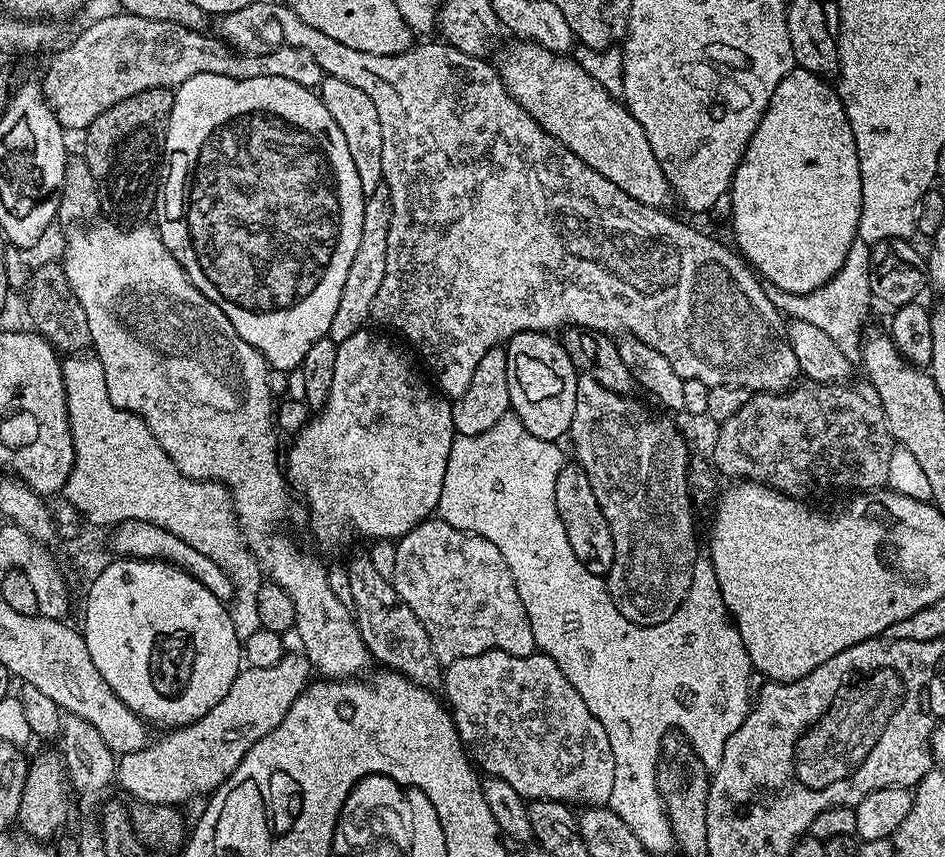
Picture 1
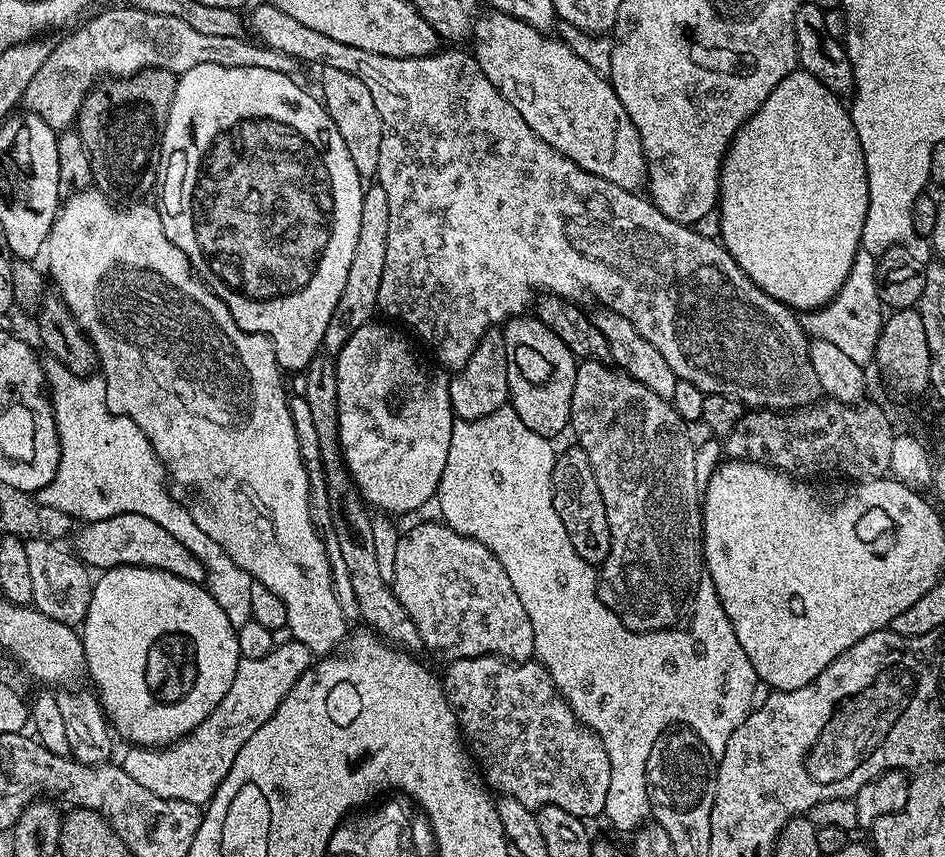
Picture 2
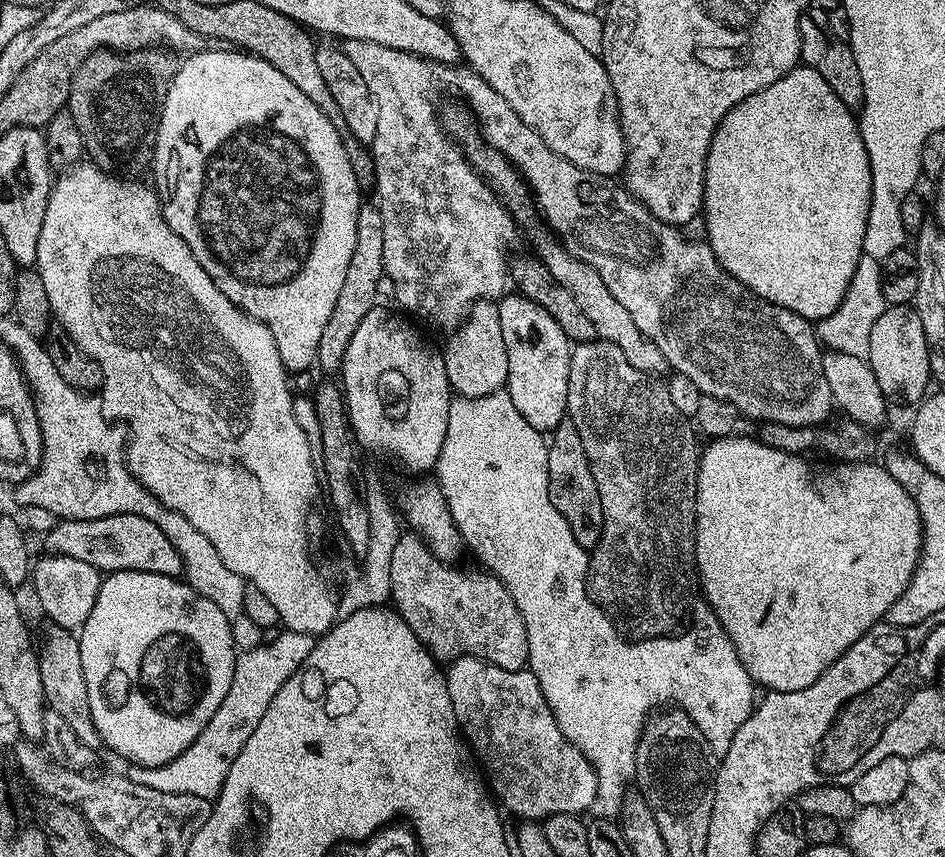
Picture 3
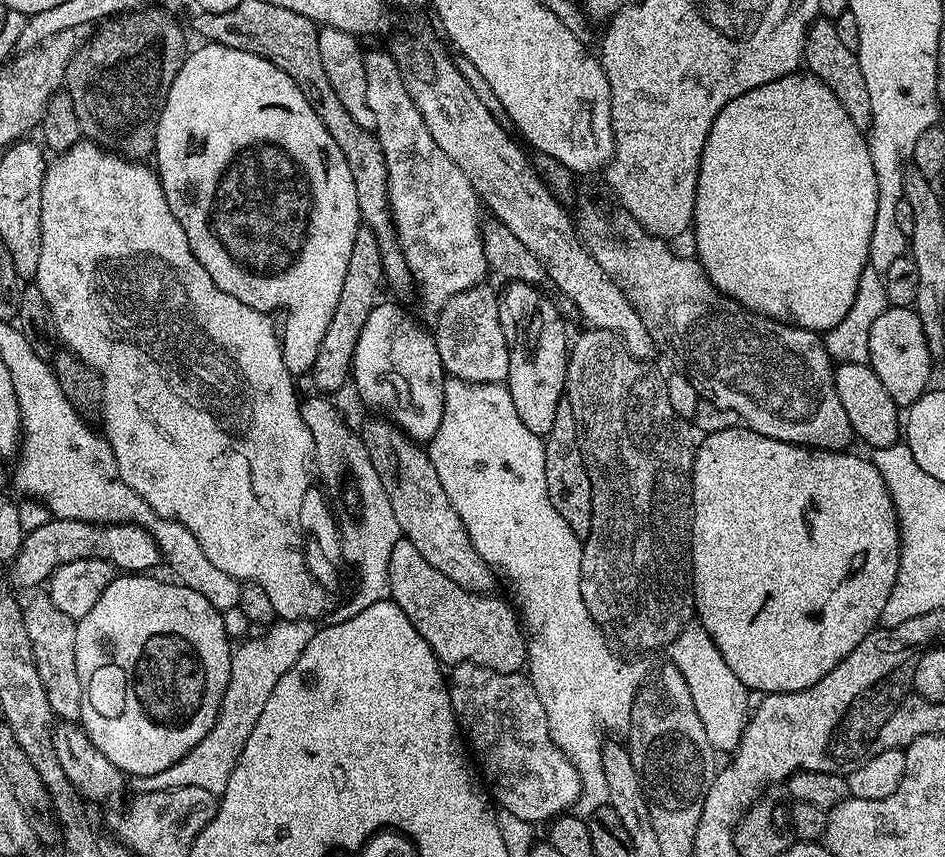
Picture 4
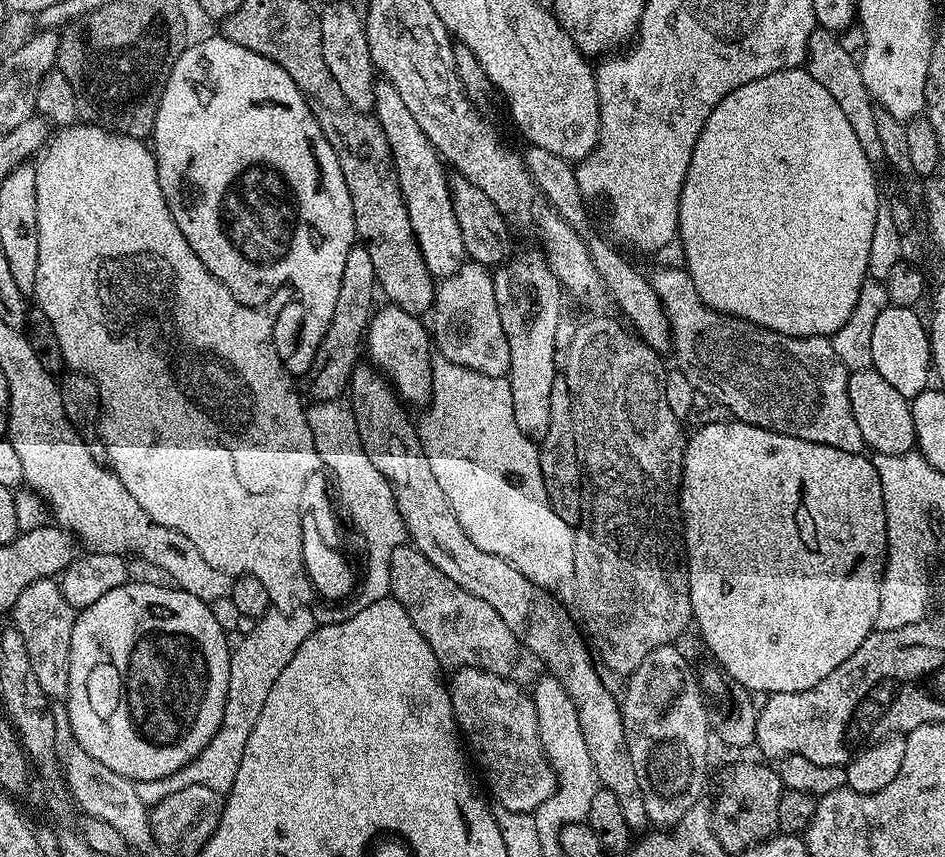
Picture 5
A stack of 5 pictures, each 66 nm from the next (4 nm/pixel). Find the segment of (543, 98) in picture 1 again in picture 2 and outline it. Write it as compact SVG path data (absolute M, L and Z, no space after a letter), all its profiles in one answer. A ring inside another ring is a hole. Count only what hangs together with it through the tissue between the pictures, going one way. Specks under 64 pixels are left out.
M489 11L487 15L477 19L471 39L476 40L474 55L478 66L482 66L482 74L494 82L502 98L506 98L506 102L510 102L510 106L526 118L526 126L530 126L542 142L566 154L566 158L582 166L582 170L598 174L614 182L614 186L622 186L622 190L639 193L648 178L648 163L644 161L638 130L634 122L630 122L622 102L618 102L611 83L596 72L590 62L578 58L578 54L574 54L574 50L570 50L570 46L555 35L539 32L534 26L501 12Z

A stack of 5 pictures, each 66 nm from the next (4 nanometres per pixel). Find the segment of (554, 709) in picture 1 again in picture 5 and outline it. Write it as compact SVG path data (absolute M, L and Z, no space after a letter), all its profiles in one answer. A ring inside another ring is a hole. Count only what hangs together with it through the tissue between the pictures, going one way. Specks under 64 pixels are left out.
M458 668L451 673L448 693L452 699L452 717L456 720L456 727L460 729L475 767L478 772L480 767L492 791L491 799L496 799L495 803L506 810L535 813L536 808L546 802L546 798L556 793L556 771L544 757L538 734L538 714L531 695L527 691L523 692L514 681L507 676L490 674L477 668Z

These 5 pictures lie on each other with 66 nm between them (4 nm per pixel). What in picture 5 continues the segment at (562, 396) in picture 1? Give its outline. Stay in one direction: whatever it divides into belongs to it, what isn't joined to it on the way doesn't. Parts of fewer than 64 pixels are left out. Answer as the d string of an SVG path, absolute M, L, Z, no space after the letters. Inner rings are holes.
M517 251L495 269L492 281L494 282L494 302L498 302L498 318L502 318L502 330L506 330L510 342L512 367L507 378L514 398L514 422L518 422L518 430L522 430L522 434L539 442L546 438L546 430L550 430L550 394L558 378L558 364L552 361L552 340L548 336L556 336L560 332L562 289L543 251L535 251Z

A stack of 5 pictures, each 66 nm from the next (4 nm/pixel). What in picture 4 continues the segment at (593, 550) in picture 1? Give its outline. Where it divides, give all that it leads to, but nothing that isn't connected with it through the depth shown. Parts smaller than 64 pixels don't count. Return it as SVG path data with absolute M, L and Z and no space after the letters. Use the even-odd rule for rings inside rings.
M567 398L558 402L558 410L554 413L554 426L550 426L550 434L543 437L543 441L546 450L546 490L550 502L554 510L562 514L562 522L566 522L566 526L570 526L576 536L588 536L592 525L590 474L586 474L580 449L580 431Z

